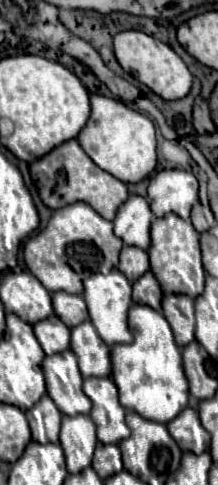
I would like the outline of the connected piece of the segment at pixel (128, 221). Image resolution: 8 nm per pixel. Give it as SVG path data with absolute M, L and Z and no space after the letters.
M129 196L119 208L113 220L115 234L129 246L149 248L149 228L151 228L151 210L143 196Z

